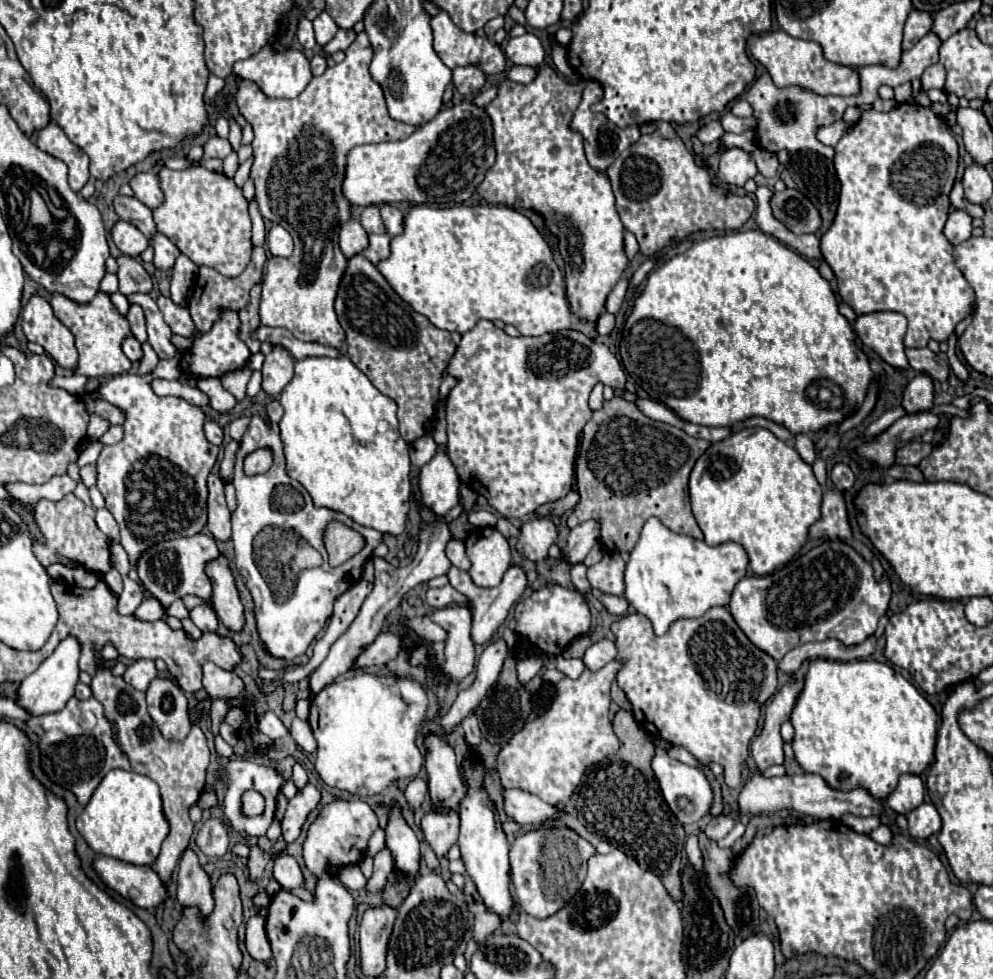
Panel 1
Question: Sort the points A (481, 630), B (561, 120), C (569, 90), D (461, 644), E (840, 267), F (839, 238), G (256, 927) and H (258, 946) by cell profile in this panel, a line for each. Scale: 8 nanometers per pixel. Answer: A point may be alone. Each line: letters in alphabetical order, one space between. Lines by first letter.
A
B C
D
E F
G H

